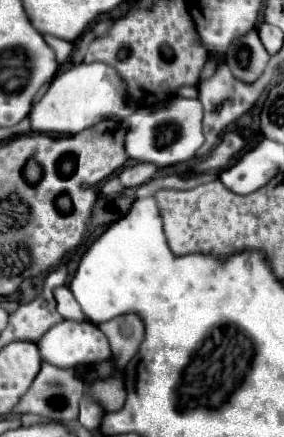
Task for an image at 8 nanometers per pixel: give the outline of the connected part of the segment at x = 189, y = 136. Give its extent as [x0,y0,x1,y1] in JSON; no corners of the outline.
[124,97,204,167]

